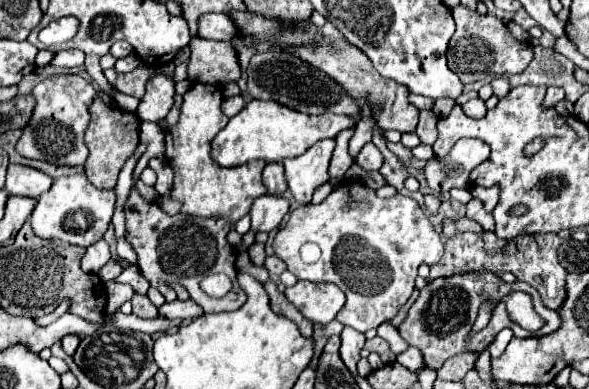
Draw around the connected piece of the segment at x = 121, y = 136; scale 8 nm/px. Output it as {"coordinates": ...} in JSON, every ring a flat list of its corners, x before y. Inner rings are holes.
{"coordinates":[[96,97,96,103,92,105,92,123,84,137,84,141,88,143,88,149,90,149,84,169,86,169,88,181,92,185,96,185,98,189,108,189,108,191,116,185,122,165,128,161,128,157,134,153,134,149,138,145,138,127,140,127,140,121,134,113,122,111,116,107,106,107,100,101,100,97]]}

